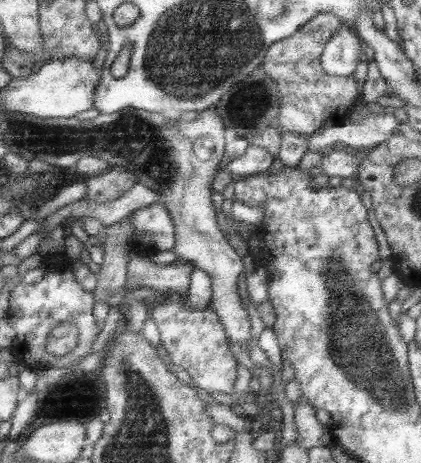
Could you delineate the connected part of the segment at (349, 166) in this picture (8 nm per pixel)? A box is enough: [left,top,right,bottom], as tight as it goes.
[314,149,370,178]

